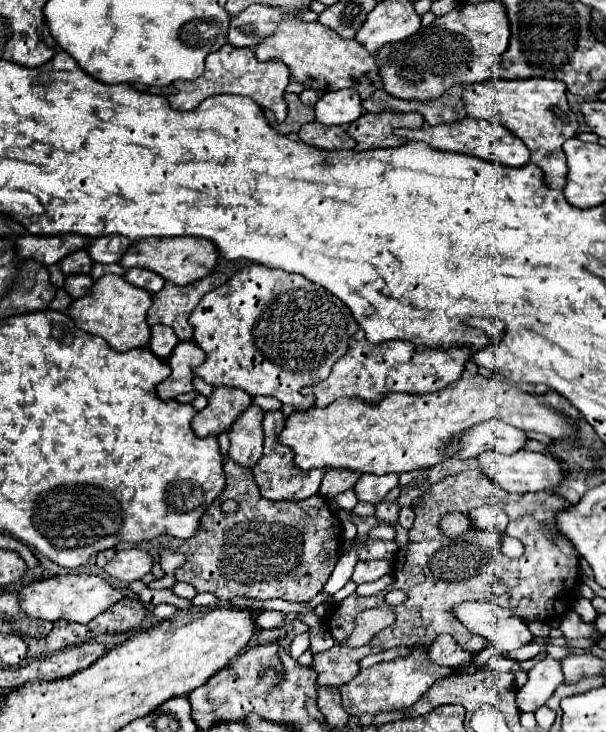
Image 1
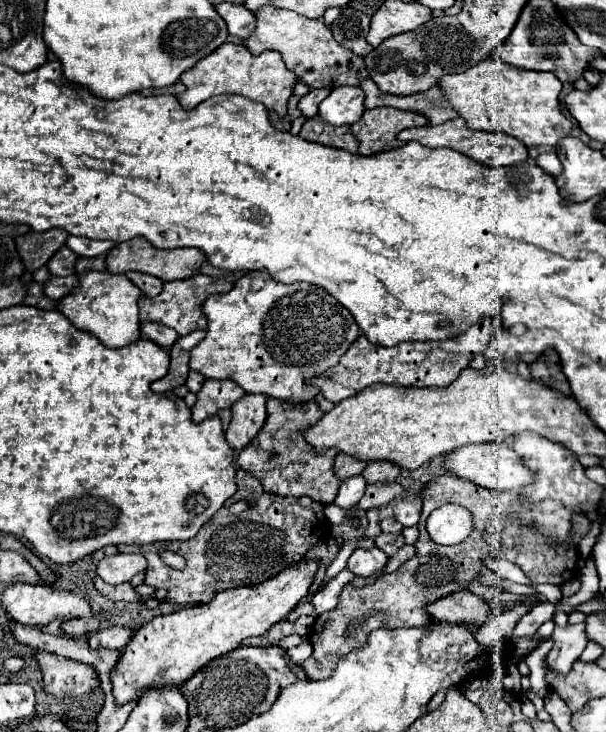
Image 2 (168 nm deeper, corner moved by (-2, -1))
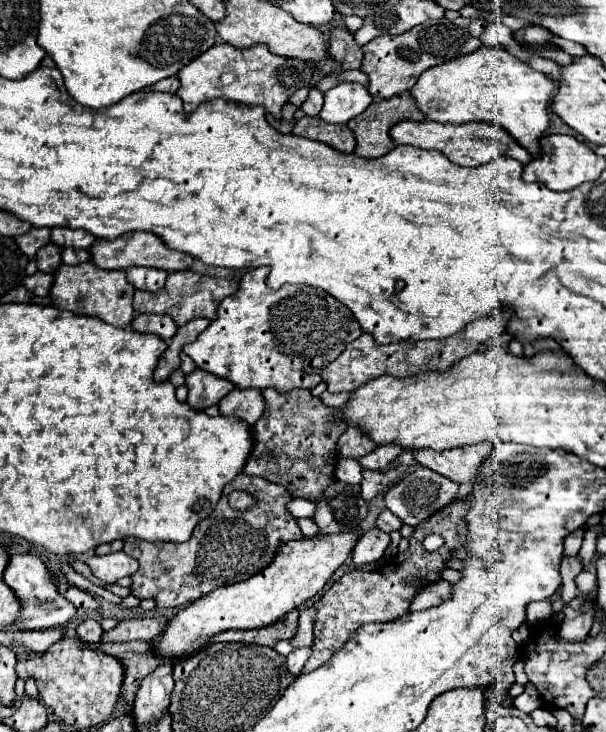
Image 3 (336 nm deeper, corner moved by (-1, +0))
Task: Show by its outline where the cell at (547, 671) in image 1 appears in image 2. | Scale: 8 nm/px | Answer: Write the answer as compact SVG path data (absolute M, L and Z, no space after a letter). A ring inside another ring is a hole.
M584 623L568 625L568 627L556 627L552 633L554 647L546 657L546 663L550 669L558 673L568 673L572 669L572 663L582 655L588 637L584 631Z

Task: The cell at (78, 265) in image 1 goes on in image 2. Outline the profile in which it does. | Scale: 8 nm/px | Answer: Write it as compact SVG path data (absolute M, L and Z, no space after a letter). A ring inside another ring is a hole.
M62 247L58 253L54 253L54 257L46 263L46 269L52 273L52 275L60 275L60 277L66 277L66 275L72 275L74 273L74 263L76 263L78 255L66 247Z

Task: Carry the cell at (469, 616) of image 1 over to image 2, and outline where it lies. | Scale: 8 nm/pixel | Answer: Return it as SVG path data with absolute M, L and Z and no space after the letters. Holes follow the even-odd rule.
M470 591L450 593L434 603L428 605L428 615L434 621L448 621L448 623L468 623L478 625L484 623L490 615L490 607L484 599Z

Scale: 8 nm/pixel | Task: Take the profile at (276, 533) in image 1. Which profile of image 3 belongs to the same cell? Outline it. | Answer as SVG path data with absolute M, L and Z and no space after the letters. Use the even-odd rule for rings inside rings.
M239 474L223 492L217 508L197 524L193 536L183 542L145 542L137 538L127 538L123 552L139 560L139 570L131 576L131 592L137 598L153 598L159 608L181 606L193 602L219 586L229 586L243 582L261 570L265 570L281 544L291 540L301 540L303 532L297 524L297 518L291 516L287 504L293 496L283 488L265 478ZM233 490L245 490L259 498L259 504L245 512L235 512L227 504L227 496Z

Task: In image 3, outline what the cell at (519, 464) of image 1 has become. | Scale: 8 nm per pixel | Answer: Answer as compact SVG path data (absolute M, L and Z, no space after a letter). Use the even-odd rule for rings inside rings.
M473 444L445 452L423 448L421 452L415 452L415 458L421 466L431 468L457 484L463 484L477 480L481 466L491 456L491 452L493 452L493 444Z

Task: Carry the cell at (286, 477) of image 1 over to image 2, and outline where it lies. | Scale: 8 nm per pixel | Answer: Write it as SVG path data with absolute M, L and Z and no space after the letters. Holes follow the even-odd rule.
M268 399L268 419L256 439L240 451L238 467L246 473L254 475L266 493L276 495L292 495L292 497L310 497L322 505L334 503L340 479L334 475L334 457L336 449L328 449L326 453L314 453L314 447L304 439L304 431L314 425L324 413L320 411L316 401L306 403L288 403L278 399Z

